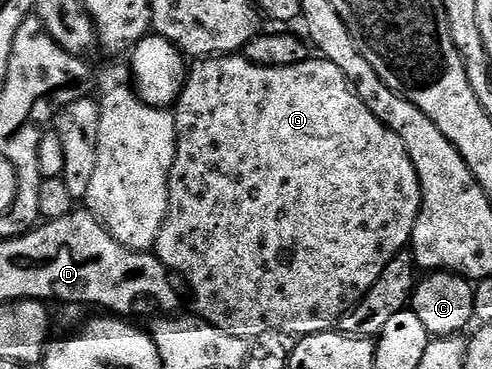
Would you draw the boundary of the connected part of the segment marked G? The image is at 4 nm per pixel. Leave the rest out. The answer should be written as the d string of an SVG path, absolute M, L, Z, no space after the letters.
M244 55L194 60L185 84L181 86L181 96L175 102L173 118L177 124L175 163L169 176L169 206L159 231L155 256L164 268L176 276L178 273L189 284L193 305L197 308L196 316L219 327L219 331L255 339L267 331L303 338L310 333L332 330L350 309L364 299L367 291L375 287L379 275L387 271L387 263L391 263L395 255L406 252L412 242L413 228L421 210L421 188L415 163L411 163L411 155L407 155L407 147L403 147L403 139L367 111L367 103L355 95L351 83L347 83L343 71L339 71L335 63L310 59L291 67L263 67L251 63Z

